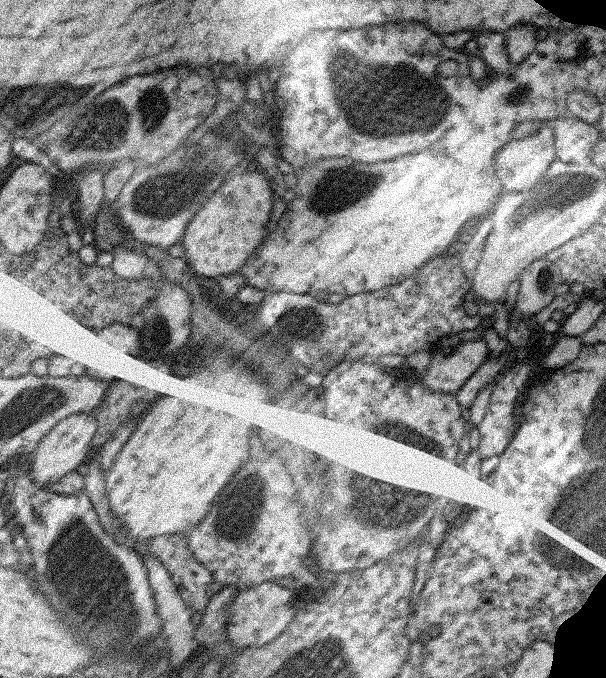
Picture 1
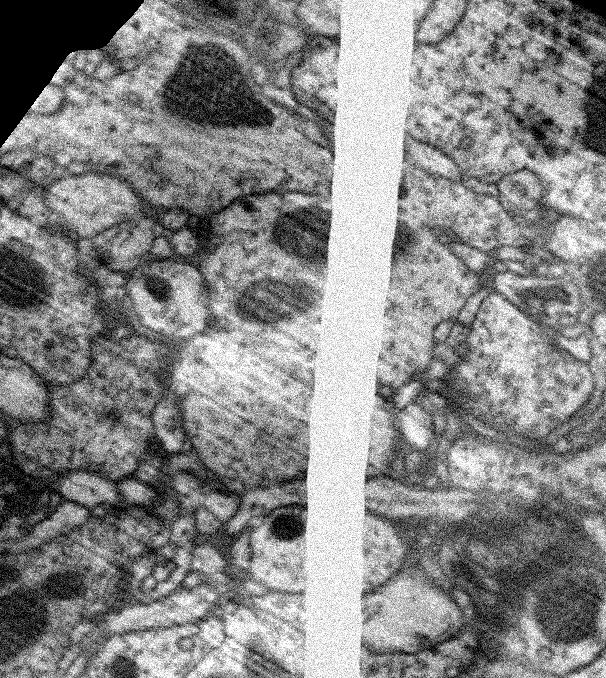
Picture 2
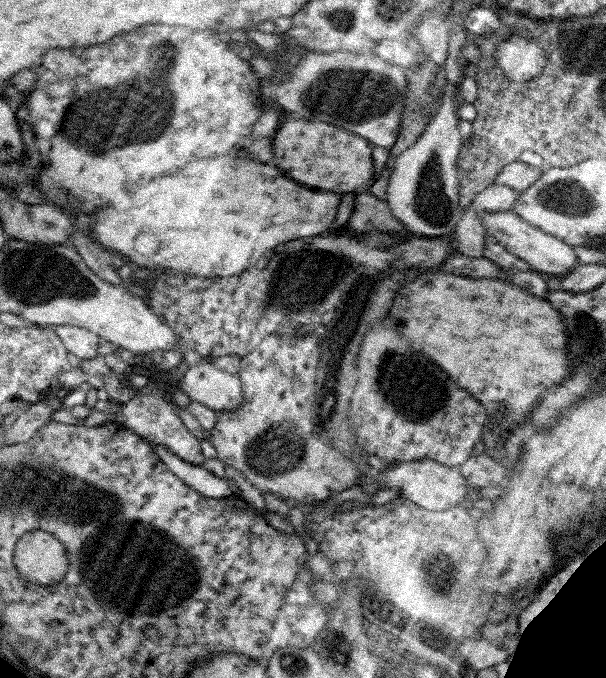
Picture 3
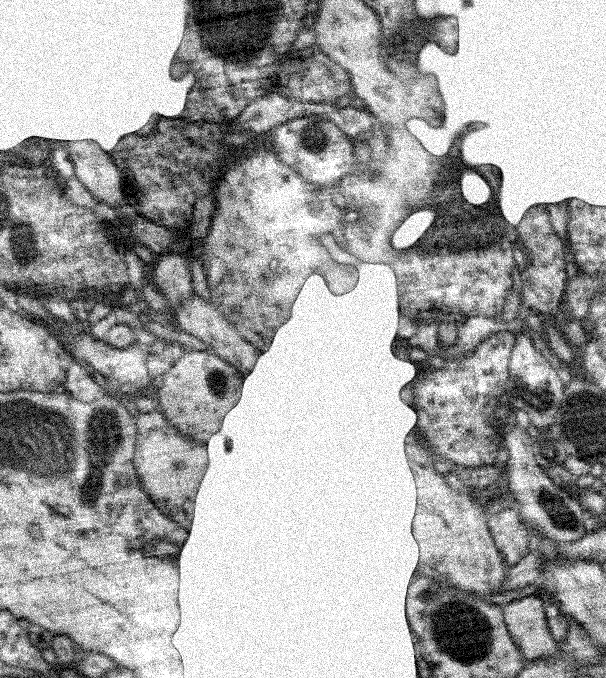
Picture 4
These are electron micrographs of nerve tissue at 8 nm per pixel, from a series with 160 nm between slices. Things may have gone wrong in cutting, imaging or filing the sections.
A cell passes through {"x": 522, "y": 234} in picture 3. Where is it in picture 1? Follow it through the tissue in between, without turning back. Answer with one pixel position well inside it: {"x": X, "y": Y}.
{"x": 64, "y": 449}

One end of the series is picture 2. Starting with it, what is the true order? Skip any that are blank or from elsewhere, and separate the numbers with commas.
2, 4, 1, 3

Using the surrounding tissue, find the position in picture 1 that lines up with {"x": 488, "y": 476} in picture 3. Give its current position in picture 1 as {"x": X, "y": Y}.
{"x": 221, "y": 623}

